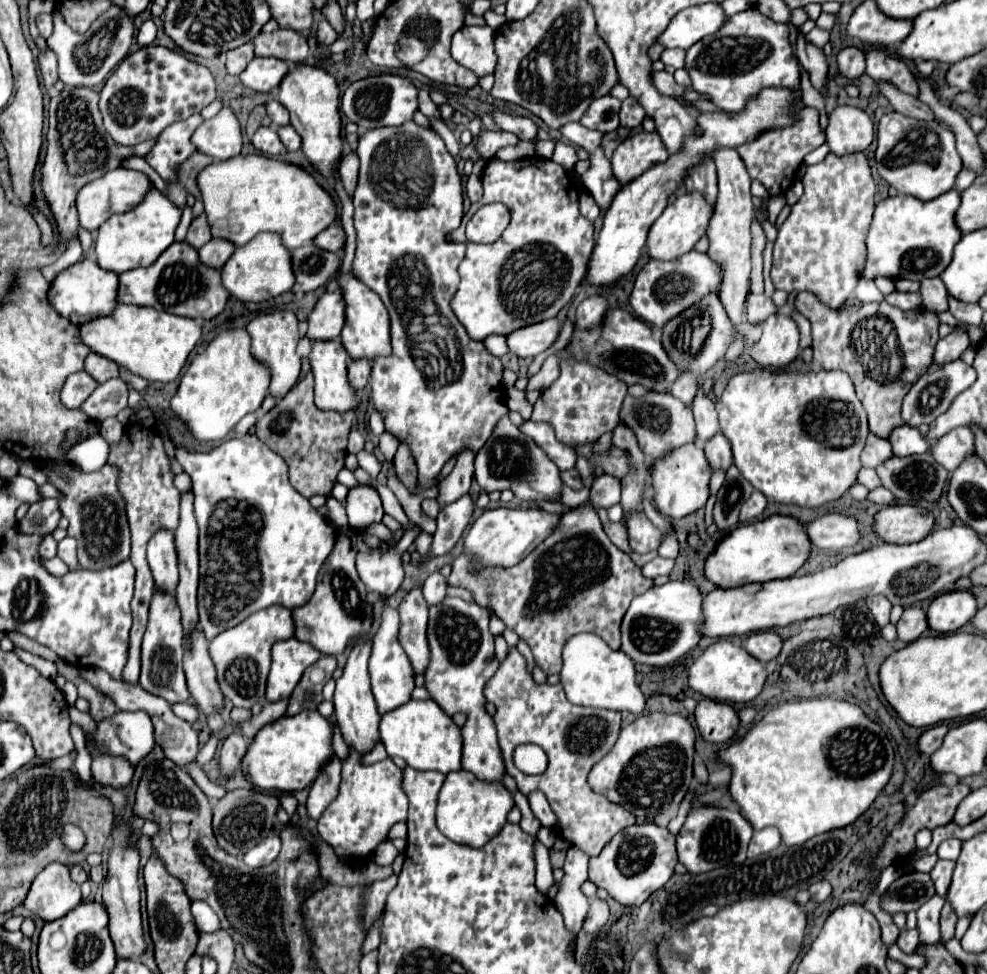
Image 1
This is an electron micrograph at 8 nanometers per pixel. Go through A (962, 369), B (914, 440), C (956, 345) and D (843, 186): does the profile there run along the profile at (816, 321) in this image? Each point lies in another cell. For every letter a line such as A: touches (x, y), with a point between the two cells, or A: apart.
A: touches (906, 394)
B: touches (892, 428)
C: touches (933, 351)
D: touches (822, 300)

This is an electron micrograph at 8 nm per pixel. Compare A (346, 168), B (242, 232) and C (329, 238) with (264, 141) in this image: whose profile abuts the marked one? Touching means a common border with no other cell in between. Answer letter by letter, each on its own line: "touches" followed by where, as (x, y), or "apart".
A: apart
B: touches (266, 154)
C: apart

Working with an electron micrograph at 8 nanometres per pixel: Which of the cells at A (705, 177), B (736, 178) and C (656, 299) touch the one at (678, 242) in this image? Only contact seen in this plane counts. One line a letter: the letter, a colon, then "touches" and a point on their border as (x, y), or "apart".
A: touches (701, 196)
B: touches (710, 219)
C: touches (671, 259)

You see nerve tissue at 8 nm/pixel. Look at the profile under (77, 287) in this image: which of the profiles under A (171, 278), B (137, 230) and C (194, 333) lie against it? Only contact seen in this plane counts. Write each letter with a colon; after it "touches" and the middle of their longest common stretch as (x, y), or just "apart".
A: touches (118, 288)
B: touches (103, 267)
C: touches (101, 317)

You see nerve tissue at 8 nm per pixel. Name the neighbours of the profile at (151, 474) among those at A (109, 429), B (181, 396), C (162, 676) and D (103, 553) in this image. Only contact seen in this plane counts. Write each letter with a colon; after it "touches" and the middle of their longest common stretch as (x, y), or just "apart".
A: touches (121, 438)
B: apart
C: touches (143, 635)
D: touches (120, 490)

